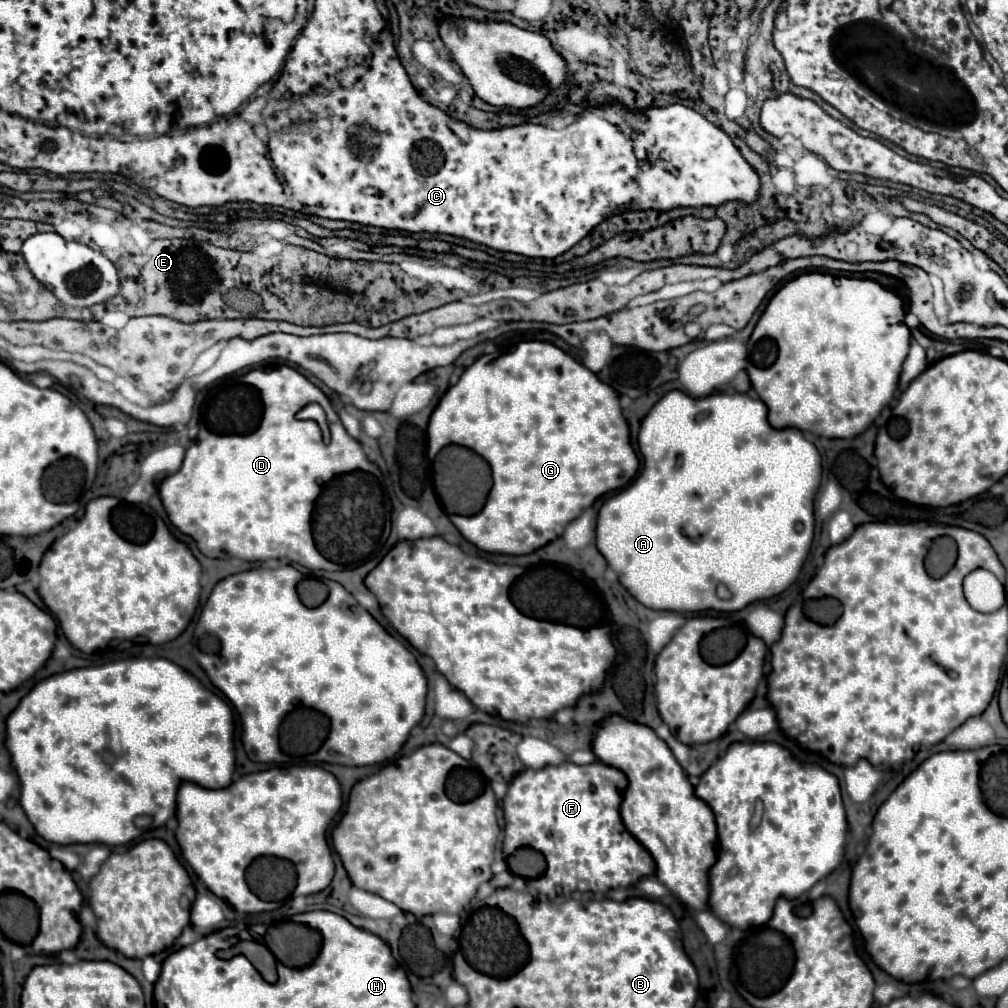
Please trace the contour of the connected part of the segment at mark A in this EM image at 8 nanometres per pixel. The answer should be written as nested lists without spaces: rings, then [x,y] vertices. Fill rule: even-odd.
[[[669,391],[661,401],[655,403],[655,407],[645,417],[645,423],[641,423],[639,431],[639,451],[643,455],[643,467],[637,475],[637,479],[627,485],[623,491],[609,497],[597,519],[597,547],[607,559],[609,567],[619,575],[619,581],[629,589],[629,593],[641,601],[643,605],[651,609],[669,609],[669,611],[683,611],[683,613],[695,613],[695,611],[739,611],[747,607],[753,601],[769,599],[779,593],[783,593],[799,575],[803,561],[811,549],[813,541],[813,499],[821,481],[821,457],[813,443],[809,443],[803,433],[795,427],[785,429],[773,429],[767,423],[767,407],[761,399],[751,399],[747,393],[713,393],[703,399],[693,399],[683,391]],[[723,583],[729,587],[733,597],[729,601],[723,601],[715,595],[717,585]]]

